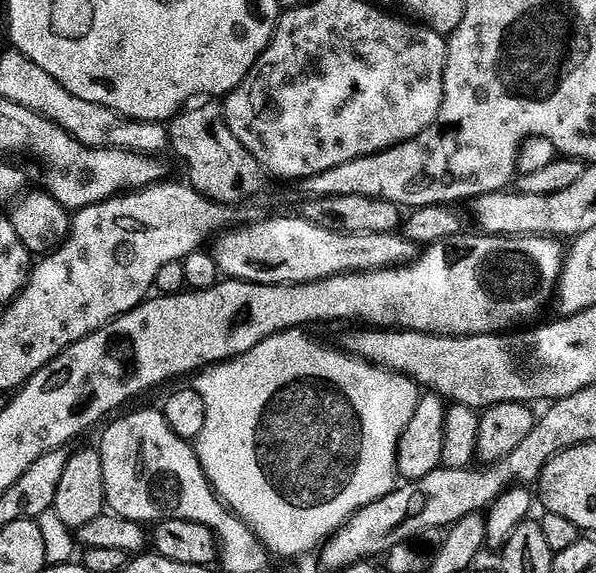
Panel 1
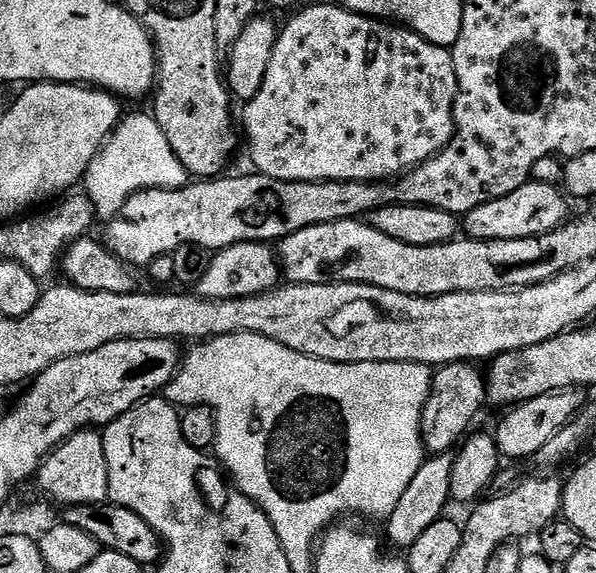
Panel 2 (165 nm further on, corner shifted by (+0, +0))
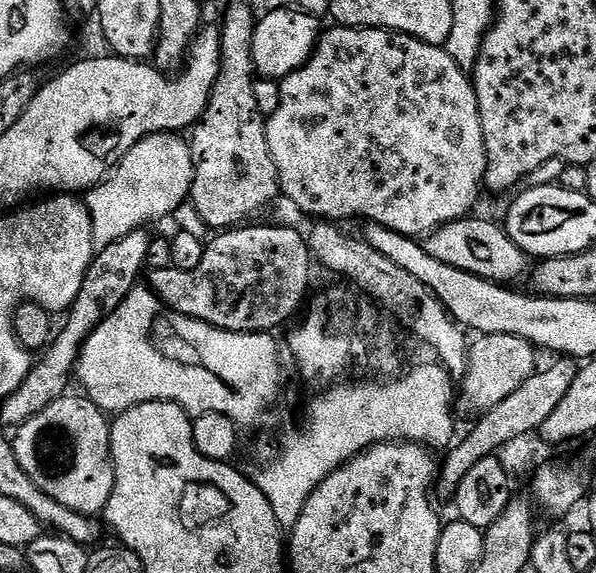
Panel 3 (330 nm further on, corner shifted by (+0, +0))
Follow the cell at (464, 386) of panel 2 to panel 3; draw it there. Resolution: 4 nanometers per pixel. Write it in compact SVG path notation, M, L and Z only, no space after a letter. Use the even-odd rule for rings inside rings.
M494 334L493 336L477 335L471 341L468 350L468 369L458 388L458 408L464 412L483 414L489 412L502 398L510 398L522 382L526 382L538 371L536 364L537 349L517 336Z

